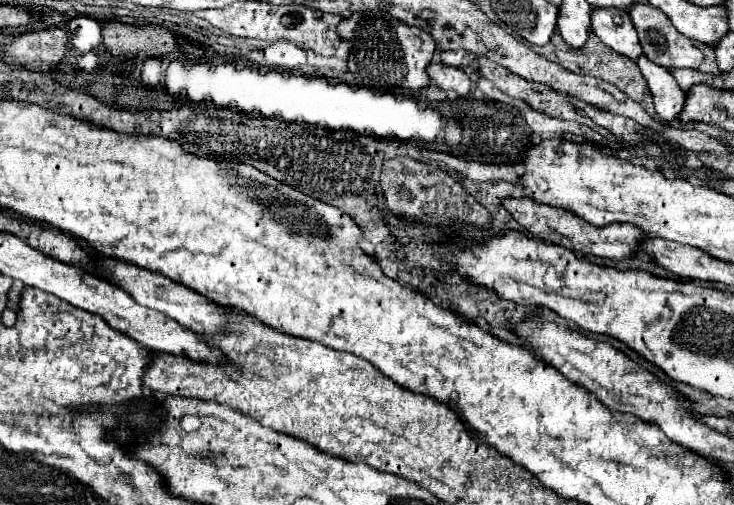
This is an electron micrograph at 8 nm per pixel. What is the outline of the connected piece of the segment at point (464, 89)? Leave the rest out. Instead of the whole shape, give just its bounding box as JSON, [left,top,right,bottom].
[426,62,470,96]

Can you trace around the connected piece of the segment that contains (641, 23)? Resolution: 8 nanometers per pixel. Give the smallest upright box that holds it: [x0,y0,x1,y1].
[628,2,718,74]

